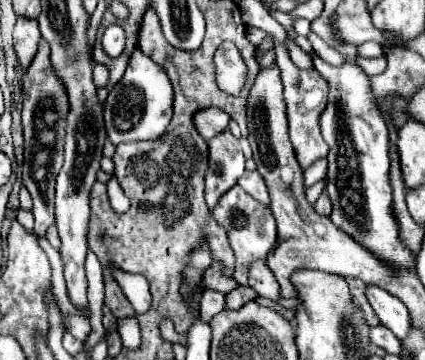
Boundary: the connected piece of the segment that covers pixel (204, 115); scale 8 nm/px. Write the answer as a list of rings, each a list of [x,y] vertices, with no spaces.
[[[206,108],[206,110],[198,112],[194,124],[198,124],[198,132],[202,132],[202,136],[206,136],[206,140],[212,140],[212,138],[218,136],[220,132],[228,130],[230,120],[232,120],[230,114],[226,114],[224,110]]]

